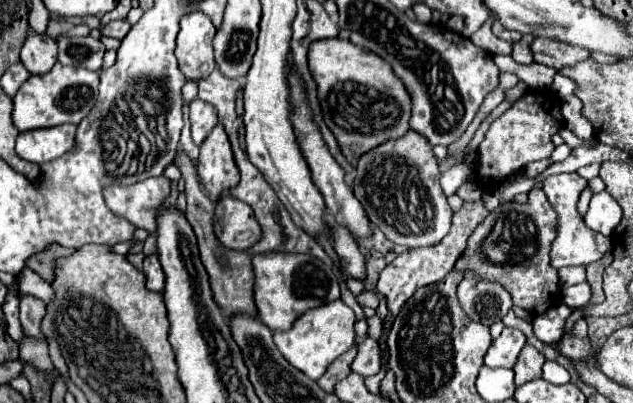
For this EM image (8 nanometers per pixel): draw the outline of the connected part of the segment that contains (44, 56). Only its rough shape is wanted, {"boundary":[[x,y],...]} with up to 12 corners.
{"boundary":[[30,35],[20,59],[32,75],[58,61],[52,37]]}

